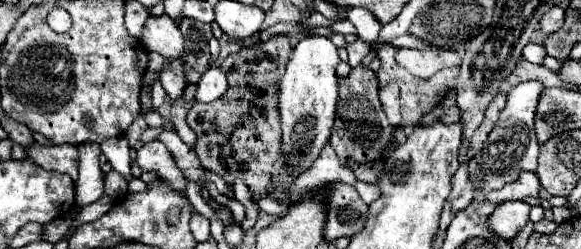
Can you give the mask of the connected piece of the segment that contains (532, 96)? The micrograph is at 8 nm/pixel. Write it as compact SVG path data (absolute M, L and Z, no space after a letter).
M524 81L516 87L510 89L506 107L500 113L500 119L496 121L494 129L490 131L482 151L468 163L468 173L470 179L474 181L474 189L500 189L502 185L514 181L520 171L536 171L536 159L538 159L538 141L536 141L536 131L534 131L534 115L536 115L536 105L540 99L544 85L540 81Z

